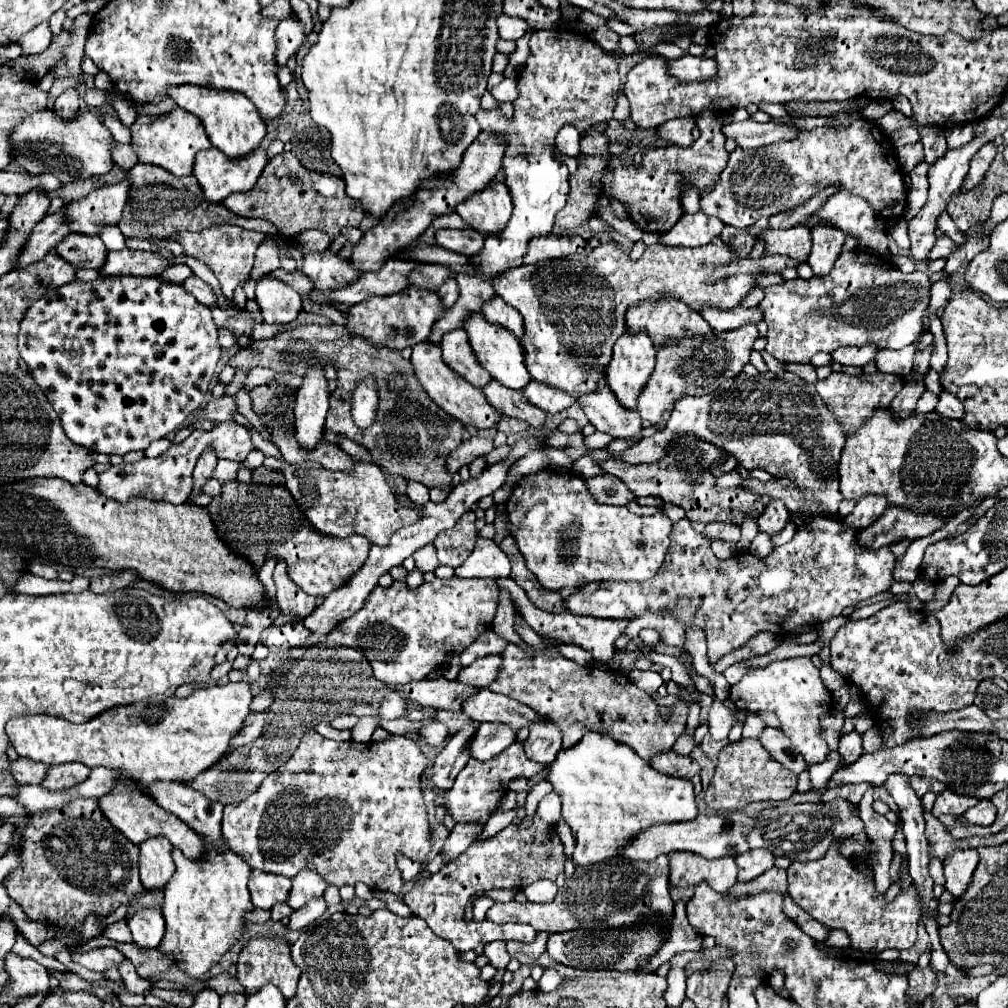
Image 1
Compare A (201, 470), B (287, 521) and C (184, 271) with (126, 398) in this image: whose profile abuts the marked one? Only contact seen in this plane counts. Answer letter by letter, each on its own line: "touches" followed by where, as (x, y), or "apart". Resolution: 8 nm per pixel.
A: apart
B: apart
C: touches (171, 282)

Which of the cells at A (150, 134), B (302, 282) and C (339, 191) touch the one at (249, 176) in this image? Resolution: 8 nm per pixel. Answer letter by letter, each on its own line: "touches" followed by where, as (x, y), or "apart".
A: touches (195, 156)
B: apart
C: touches (251, 188)

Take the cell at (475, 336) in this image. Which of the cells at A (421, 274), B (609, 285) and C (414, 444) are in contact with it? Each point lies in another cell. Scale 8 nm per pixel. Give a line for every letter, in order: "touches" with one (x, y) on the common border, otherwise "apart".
A: apart
B: touches (522, 358)
C: apart

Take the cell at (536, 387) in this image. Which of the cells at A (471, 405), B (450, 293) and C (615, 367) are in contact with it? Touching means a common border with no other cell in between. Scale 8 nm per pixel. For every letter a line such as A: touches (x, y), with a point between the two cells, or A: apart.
A: apart
B: apart
C: apart

